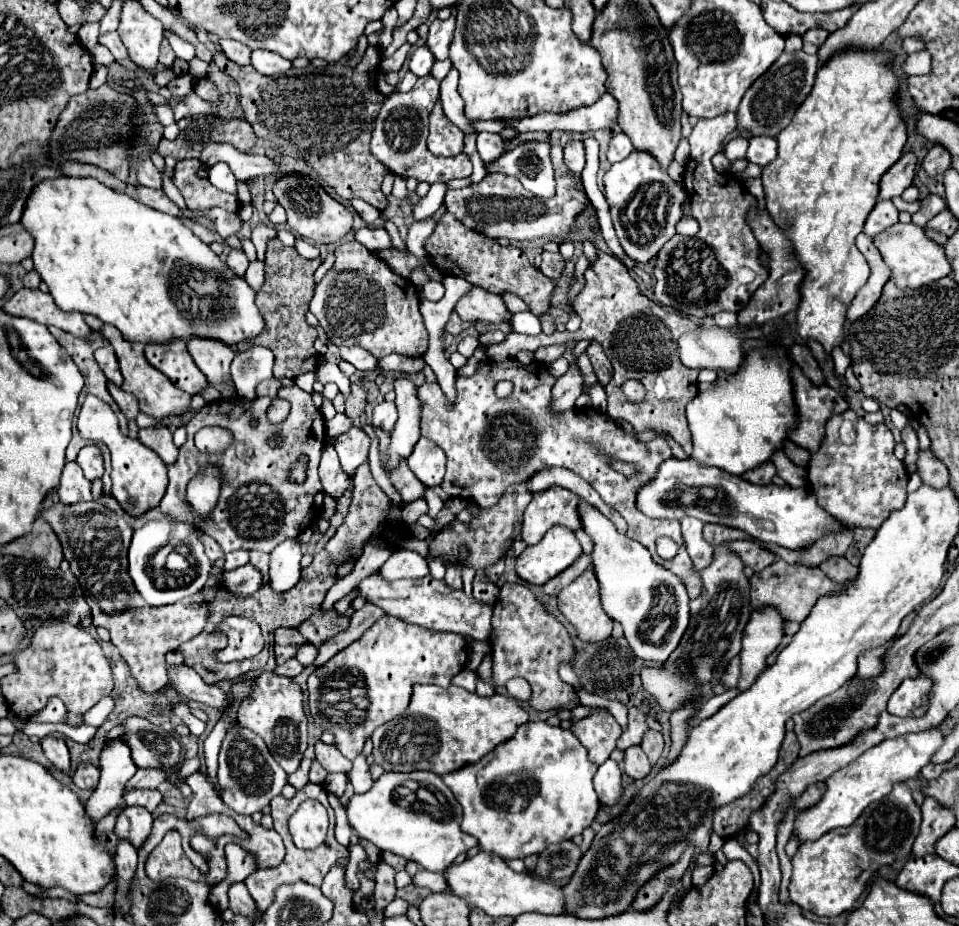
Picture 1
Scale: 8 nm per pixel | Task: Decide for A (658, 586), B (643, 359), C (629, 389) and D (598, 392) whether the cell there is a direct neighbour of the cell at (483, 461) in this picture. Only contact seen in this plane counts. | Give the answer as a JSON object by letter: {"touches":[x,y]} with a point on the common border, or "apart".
{"A":{"touches":[652,557]},"B":{"touches":[500,360]},"C":"apart","D":{"touches":[598,410]}}

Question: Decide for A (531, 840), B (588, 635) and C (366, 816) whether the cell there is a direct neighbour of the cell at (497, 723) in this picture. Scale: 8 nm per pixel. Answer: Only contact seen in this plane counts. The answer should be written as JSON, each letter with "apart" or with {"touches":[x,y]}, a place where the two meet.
{"A":{"touches":[488,753]},"B":"apart","C":{"touches":[414,771]}}

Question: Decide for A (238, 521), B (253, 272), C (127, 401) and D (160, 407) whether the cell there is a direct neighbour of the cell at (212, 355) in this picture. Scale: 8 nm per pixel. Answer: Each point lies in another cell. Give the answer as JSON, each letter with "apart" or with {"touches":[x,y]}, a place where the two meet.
{"A":{"touches":[228,398]},"B":"apart","C":"apart","D":"apart"}

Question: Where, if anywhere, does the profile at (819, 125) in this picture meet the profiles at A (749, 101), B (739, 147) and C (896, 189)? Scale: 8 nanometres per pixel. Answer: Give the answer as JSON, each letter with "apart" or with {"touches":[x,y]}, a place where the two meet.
{"A":{"touches":[800,105]},"B":"apart","C":{"touches":[884,173]}}

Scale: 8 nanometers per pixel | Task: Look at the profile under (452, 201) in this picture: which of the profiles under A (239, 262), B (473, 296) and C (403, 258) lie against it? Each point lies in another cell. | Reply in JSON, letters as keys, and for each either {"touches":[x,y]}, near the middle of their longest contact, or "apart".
{"A":"apart","B":"apart","C":"apart"}

